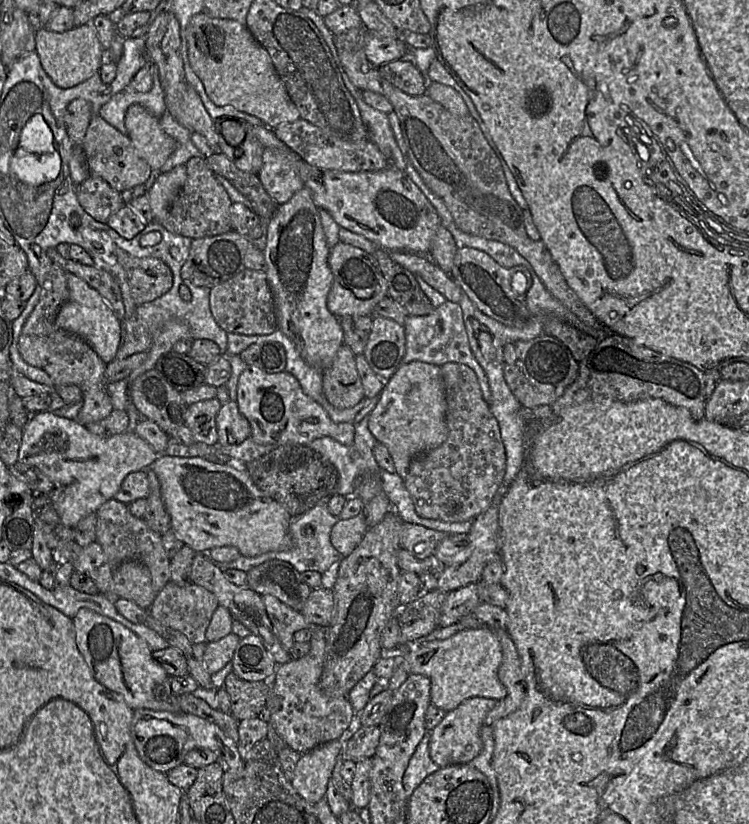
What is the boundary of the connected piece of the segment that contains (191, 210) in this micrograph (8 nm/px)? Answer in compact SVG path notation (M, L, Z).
M195 157L186 163L187 179L173 201L167 218L161 225L169 232L190 239L216 236L232 230L231 199L214 177L214 171L204 159Z

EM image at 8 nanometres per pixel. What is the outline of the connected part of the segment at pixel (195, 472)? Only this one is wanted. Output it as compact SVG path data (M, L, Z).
M164 453L158 455L150 468L159 480L162 500L171 519L171 529L178 539L196 553L235 546L241 556L255 557L291 548L289 525L293 518L281 503L258 489L246 470L213 463L202 457L176 457Z

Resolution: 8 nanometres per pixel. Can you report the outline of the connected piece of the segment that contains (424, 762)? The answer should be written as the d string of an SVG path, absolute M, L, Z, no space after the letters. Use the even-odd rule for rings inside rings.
M428 731L412 755L408 767L403 775L403 786L408 796L430 774L440 767L430 758L429 754L430 731Z

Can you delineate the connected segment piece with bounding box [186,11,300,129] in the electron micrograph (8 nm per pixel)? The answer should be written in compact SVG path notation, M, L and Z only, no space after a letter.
M203 11L191 16L186 27L186 39L189 64L214 104L232 106L256 116L272 129L300 119L299 111L277 74L268 51L254 38L244 24L232 19L214 18Z

